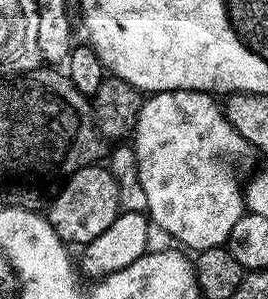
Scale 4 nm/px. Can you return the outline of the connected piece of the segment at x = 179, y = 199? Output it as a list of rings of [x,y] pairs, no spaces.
[[[187,89],[151,93],[143,100],[132,134],[139,181],[147,196],[149,220],[168,236],[175,237],[179,246],[187,245],[182,247],[193,251],[225,246],[232,227],[236,227],[236,219],[244,212],[243,190],[230,181],[229,171],[222,166],[222,157],[242,157],[248,152],[248,146],[228,123],[223,106],[214,101],[217,100],[211,94]]]

